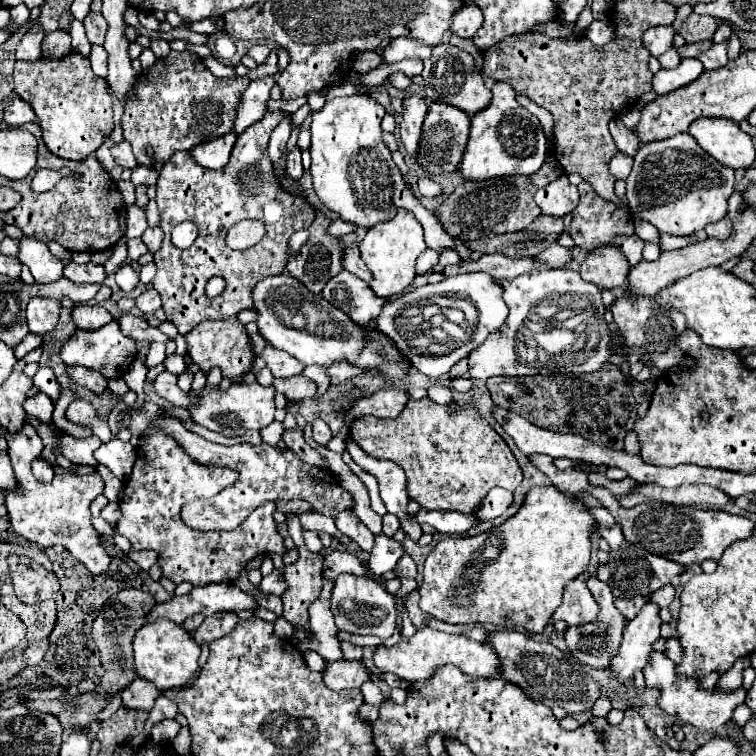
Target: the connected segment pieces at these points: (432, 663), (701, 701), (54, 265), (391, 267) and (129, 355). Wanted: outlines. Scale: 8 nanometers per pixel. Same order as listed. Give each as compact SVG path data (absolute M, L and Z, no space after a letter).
M428 626L418 628L412 638L400 636L400 642L396 646L376 646L374 648L374 664L380 672L392 672L410 684L428 678L428 674L432 674L434 668L444 666L444 664L454 664L464 674L482 676L482 678L492 678L500 670L500 662L496 660L496 654L490 650L488 644L468 640L464 636L444 634L444 632L432 630Z
M654 651L650 656L650 664L643 670L646 686L652 690L658 690L658 706L662 712L678 718L684 724L690 724L698 730L718 730L732 718L732 712L744 704L746 698L746 688L740 686L740 690L720 690L718 686L714 688L702 688L698 676L680 676L676 672L676 664L668 660L663 653Z
M24 238L20 242L20 256L18 260L26 264L36 280L36 284L52 284L62 278L64 264L56 258L46 244L36 238Z
M398 210L392 220L378 222L374 228L370 228L364 240L358 244L358 248L366 266L374 276L370 288L374 290L376 296L388 298L394 294L402 294L404 288L410 286L410 282L416 276L416 258L426 250L426 242L422 226L414 218L414 214L408 210Z
M112 320L110 324L102 326L100 330L92 330L92 332L76 330L76 334L62 344L58 356L66 364L78 364L78 366L88 366L88 368L100 370L102 376L110 380L110 378L120 378L126 374L128 366L136 358L136 342L132 338L124 336L118 322Z

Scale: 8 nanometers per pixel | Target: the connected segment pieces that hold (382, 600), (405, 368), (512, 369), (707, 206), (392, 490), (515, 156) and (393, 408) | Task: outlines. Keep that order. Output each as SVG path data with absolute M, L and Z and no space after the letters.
M340 574L332 588L330 610L334 614L336 628L346 630L350 634L372 634L386 640L396 630L396 598L386 592L382 584L374 582L368 576Z
M290 274L268 276L254 286L254 308L258 310L260 334L278 350L288 352L302 364L332 366L336 362L348 362L350 366L372 370L388 382L400 382L410 376L410 362L398 350L398 346L380 330L368 330L348 318L342 310L334 308L320 294L312 294L302 282Z
M536 268L514 280L500 280L510 314L504 326L492 332L470 352L470 378L486 382L490 376L532 376L596 372L612 354L612 338L604 322L600 288L580 278L576 270Z
M676 134L668 140L648 142L640 146L634 156L634 166L626 178L626 198L632 214L640 220L654 224L660 232L672 236L692 236L696 230L702 230L710 222L718 222L726 216L726 202L734 192L734 170L716 162L708 152L704 152L694 136Z
M348 442L348 450L352 460L361 468L370 472L378 484L380 484L380 498L386 504L386 510L390 514L404 514L406 512L406 504L408 504L408 492L406 492L406 476L404 470L396 463L389 460L378 460L372 456L362 454L362 450Z
M494 82L490 104L472 116L470 136L460 162L460 174L466 182L480 182L508 174L534 174L546 158L546 136L536 116L516 100L516 90L506 82Z
M388 388L388 390L380 390L374 392L370 396L360 398L352 410L348 408L344 414L344 424L350 426L350 422L354 422L356 418L362 416L376 416L376 418L396 418L400 414L400 410L404 408L404 404L408 402L408 394L406 390L396 390L396 388Z

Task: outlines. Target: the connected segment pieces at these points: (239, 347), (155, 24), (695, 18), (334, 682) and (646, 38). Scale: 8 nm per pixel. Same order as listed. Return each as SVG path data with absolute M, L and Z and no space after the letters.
M226 318L226 320L216 320L216 322L208 322L208 320L200 322L184 338L188 342L190 360L204 374L208 374L212 368L220 368L224 378L228 378L232 384L240 384L242 378L252 370L254 350L252 350L250 338L246 334L246 328L240 324L238 318Z
M138 12L138 20L144 28L148 28L150 32L158 32L160 30L160 21L156 20L150 12Z
M690 14L686 22L682 24L678 32L688 44L690 42L706 42L712 40L712 16L700 16L700 14Z
M358 660L330 662L324 672L324 682L330 690L360 688L366 680L370 680L370 670L364 666L364 662L358 662Z
M654 26L654 28L648 28L642 34L644 46L656 58L672 48L672 38L674 38L674 28L672 26Z

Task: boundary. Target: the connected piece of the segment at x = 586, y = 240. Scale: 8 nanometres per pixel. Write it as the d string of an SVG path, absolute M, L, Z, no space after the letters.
M588 182L578 184L580 202L572 212L570 236L574 238L576 246L584 250L598 248L608 244L616 234L632 234L634 222L626 210L618 210L610 202L604 202Z

